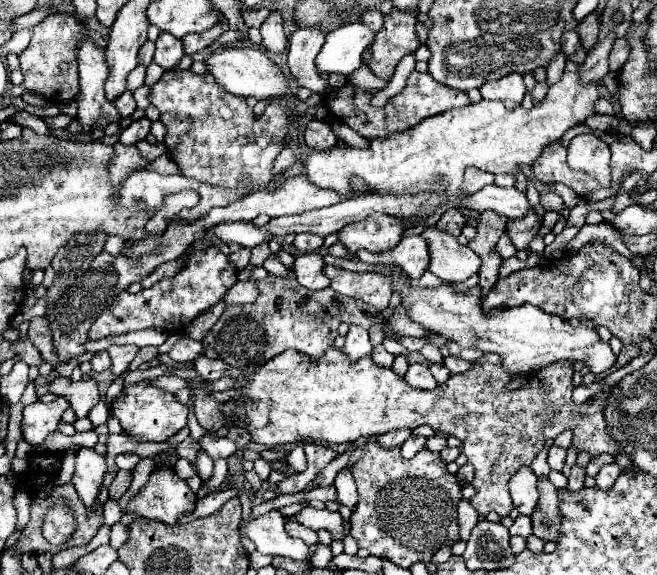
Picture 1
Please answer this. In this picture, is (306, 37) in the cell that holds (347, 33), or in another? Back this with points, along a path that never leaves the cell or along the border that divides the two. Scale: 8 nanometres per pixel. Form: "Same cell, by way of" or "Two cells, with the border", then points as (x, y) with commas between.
Two cells, with the border (322, 75), (315, 73), (315, 61), (316, 56), (320, 53), (320, 50), (324, 45), (327, 33)

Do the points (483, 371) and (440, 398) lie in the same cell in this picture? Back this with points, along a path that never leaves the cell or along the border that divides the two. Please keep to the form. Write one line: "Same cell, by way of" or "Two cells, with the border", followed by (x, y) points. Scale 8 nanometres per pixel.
Same cell, by way of (462, 381)

